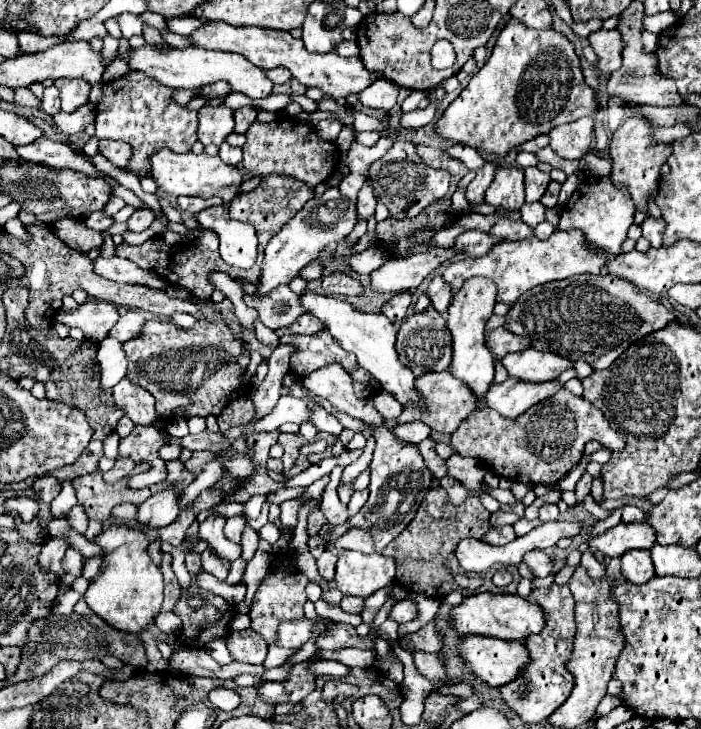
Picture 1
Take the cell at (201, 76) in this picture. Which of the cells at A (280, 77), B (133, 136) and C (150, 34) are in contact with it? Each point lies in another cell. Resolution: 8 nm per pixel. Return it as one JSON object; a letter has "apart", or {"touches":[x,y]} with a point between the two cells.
{"A":{"touches":[269,78]},"B":{"touches":[152,78]},"C":{"touches":[158,48]}}

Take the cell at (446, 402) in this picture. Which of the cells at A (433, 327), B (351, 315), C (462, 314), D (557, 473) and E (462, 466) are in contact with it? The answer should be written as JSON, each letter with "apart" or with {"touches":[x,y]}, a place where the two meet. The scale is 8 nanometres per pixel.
{"A":{"touches":[431,372]},"B":{"touches":[416,392]},"C":{"touches":[464,383]},"D":{"touches":[465,418]},"E":"apart"}

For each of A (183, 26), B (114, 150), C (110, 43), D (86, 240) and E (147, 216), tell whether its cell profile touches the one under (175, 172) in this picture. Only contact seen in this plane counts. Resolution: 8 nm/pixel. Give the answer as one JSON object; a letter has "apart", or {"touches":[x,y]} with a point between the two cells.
{"A":"apart","B":"apart","C":"apart","D":"apart","E":"apart"}

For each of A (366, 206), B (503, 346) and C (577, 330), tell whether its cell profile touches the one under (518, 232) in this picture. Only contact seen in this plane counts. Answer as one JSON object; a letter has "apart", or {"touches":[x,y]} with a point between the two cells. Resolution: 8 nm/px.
{"A":"apart","B":"apart","C":"apart"}

